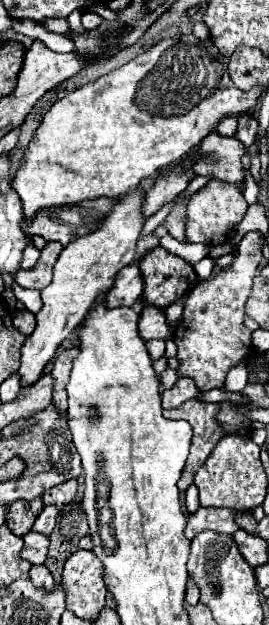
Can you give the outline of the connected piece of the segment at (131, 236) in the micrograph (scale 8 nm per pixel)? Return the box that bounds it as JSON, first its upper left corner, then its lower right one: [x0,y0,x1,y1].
[18,191,144,385]

